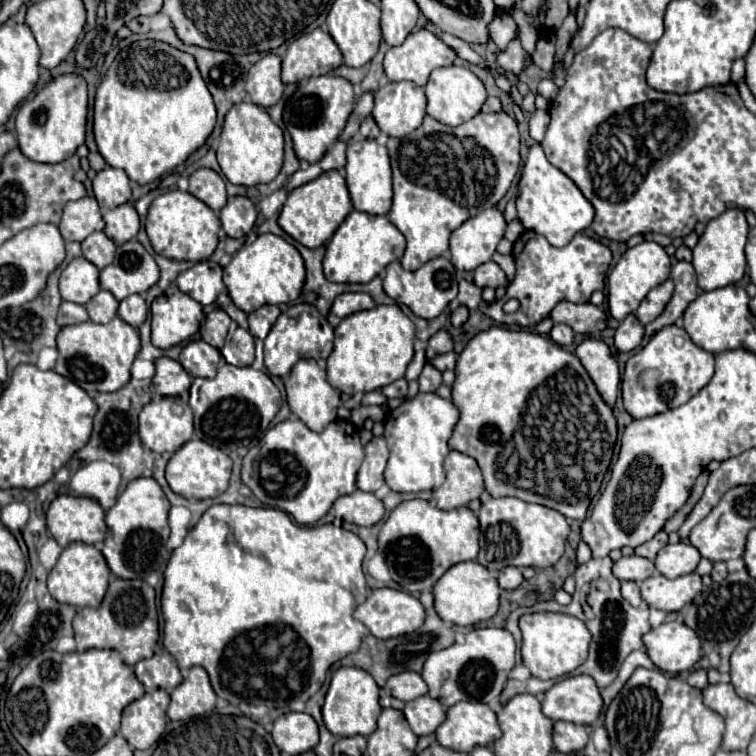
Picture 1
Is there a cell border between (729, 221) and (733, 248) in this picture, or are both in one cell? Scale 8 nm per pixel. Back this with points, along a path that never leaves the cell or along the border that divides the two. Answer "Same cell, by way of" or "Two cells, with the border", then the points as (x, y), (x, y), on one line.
Same cell, by way of (730, 235)

